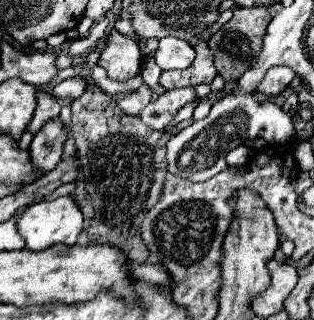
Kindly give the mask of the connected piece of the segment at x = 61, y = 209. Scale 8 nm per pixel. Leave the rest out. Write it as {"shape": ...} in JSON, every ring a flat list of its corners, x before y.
{"shape":[[70,196,64,198,56,198,56,200,44,200,44,202,36,202,32,206,28,206,16,226,20,236,26,240,26,248,28,250,44,250,52,244,66,244,66,246,74,246,78,234,82,232,82,224,84,224,84,216,78,210,76,202]]}

